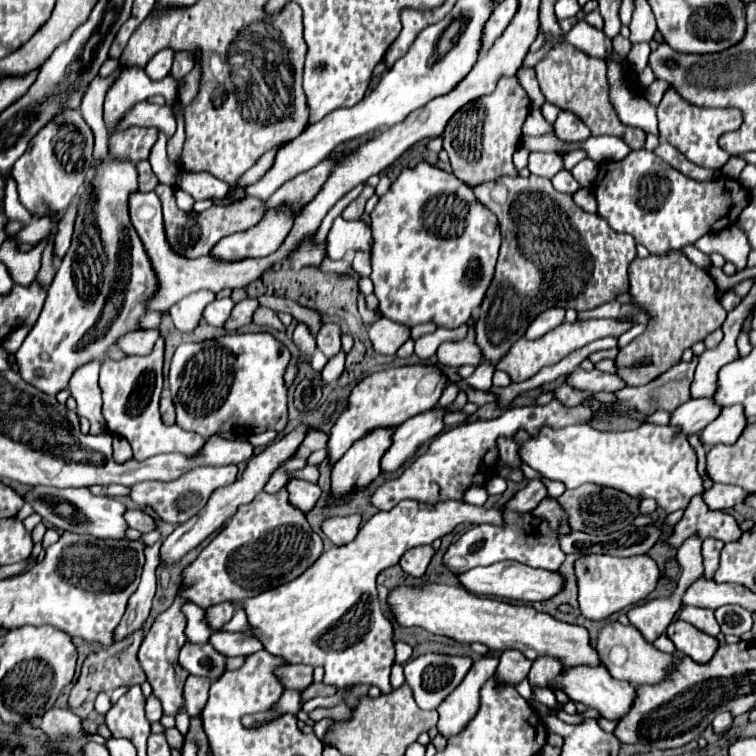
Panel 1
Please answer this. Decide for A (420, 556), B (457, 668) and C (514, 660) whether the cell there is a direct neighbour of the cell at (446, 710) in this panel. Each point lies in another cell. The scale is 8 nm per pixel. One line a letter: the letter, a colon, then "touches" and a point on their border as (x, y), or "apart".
A: apart
B: touches (456, 687)
C: touches (497, 666)

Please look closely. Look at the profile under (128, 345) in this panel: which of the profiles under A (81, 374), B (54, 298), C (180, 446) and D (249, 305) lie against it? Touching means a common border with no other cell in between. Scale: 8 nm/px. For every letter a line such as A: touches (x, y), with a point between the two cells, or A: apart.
A: apart
B: touches (125, 334)
C: touches (146, 353)
D: apart

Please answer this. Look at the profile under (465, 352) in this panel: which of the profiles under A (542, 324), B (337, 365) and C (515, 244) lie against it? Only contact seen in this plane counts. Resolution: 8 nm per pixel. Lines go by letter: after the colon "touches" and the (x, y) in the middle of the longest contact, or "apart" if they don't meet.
A: apart
B: apart
C: touches (475, 338)

